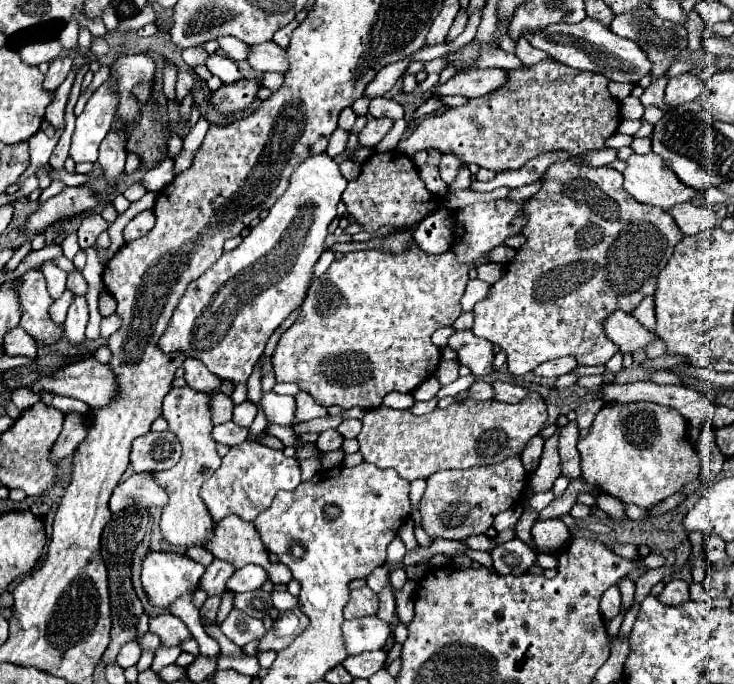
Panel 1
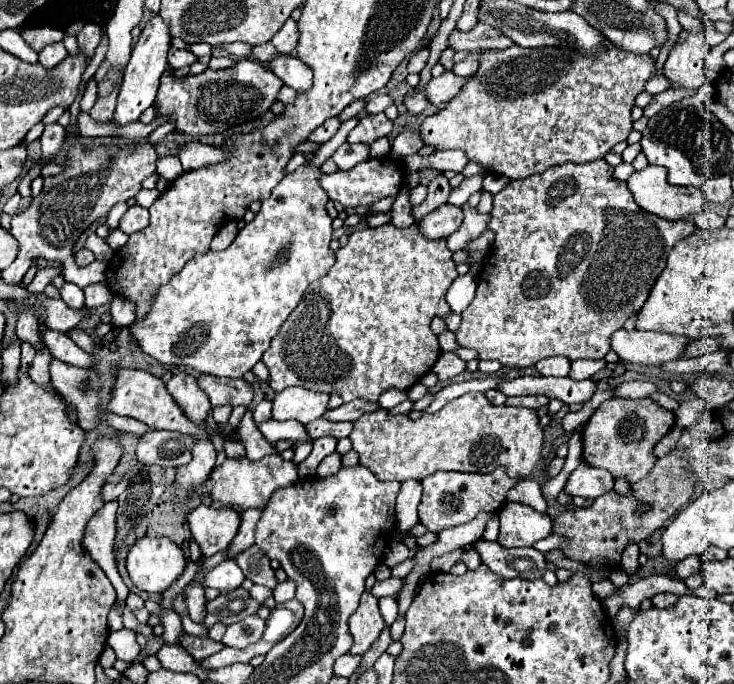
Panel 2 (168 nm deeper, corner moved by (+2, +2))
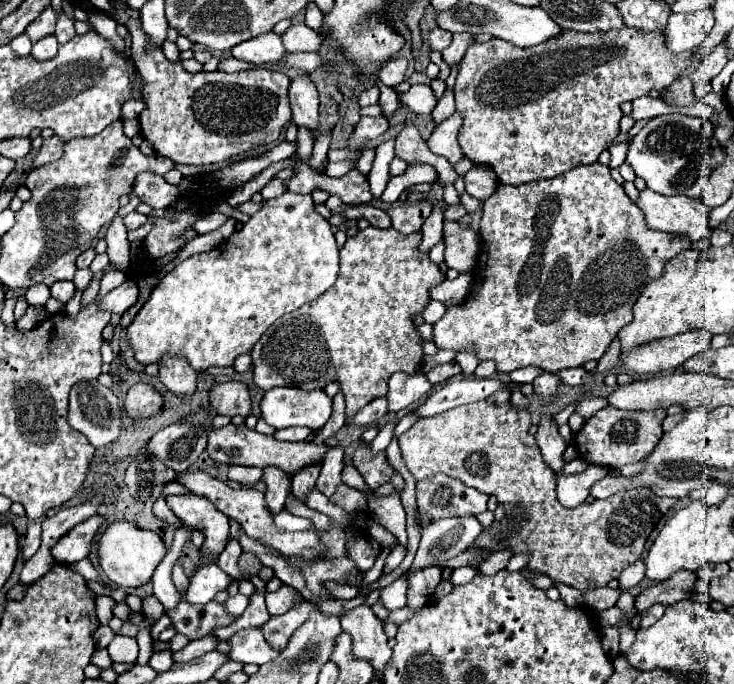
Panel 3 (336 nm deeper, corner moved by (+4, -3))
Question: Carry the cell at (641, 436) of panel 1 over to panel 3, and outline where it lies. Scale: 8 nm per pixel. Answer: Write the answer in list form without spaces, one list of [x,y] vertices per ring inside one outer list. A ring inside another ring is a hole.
[[[612,406],[602,408],[596,412],[582,430],[576,434],[576,448],[582,460],[588,464],[598,464],[606,468],[618,468],[624,464],[640,462],[652,448],[658,444],[662,432],[662,420],[666,418],[666,410],[652,410],[652,412],[632,412],[632,410],[618,410]]]

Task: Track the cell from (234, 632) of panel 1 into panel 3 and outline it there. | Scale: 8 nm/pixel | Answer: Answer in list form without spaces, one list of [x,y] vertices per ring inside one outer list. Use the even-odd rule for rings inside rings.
[[[250,628],[250,630],[242,630],[242,632],[234,634],[230,638],[230,644],[232,644],[230,658],[238,660],[242,664],[262,666],[262,664],[276,660],[276,656],[280,654],[264,640],[262,630],[258,630],[258,628]]]

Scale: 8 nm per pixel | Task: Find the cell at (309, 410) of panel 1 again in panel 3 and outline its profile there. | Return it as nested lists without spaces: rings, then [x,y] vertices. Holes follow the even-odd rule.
[[[272,388],[260,402],[262,418],[268,426],[282,430],[288,424],[302,424],[312,430],[322,428],[332,414],[332,398],[324,390]]]

